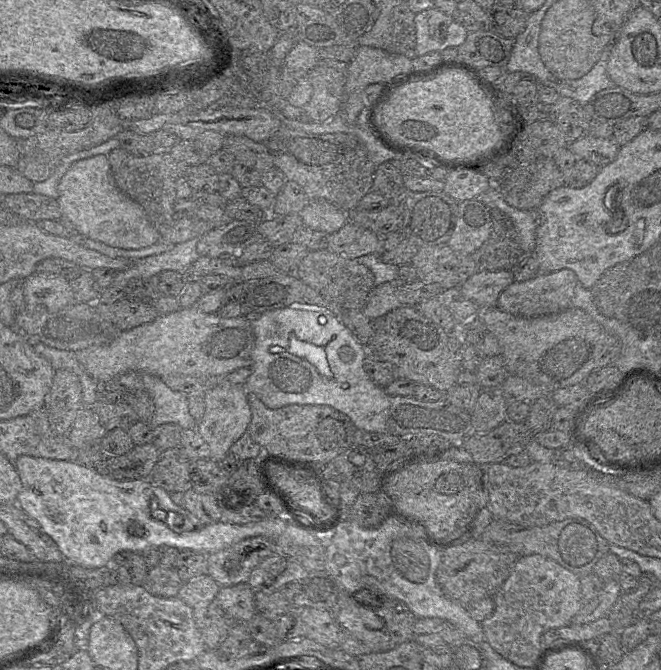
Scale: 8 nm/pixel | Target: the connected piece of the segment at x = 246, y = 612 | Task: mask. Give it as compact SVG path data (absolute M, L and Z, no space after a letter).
M248 583L221 587L214 603L236 622L247 623L257 613L255 591Z

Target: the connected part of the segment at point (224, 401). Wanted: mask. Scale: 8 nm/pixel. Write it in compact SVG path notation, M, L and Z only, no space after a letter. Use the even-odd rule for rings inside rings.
M223 380L216 387L204 393L205 412L196 425L196 431L210 449L210 459L220 463L230 453L231 446L247 431L251 422L248 394L243 386L236 386Z

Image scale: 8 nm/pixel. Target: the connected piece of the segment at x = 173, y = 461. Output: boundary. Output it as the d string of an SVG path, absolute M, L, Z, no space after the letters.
M180 447L168 449L161 453L149 480L168 493L185 493L194 486L194 461Z

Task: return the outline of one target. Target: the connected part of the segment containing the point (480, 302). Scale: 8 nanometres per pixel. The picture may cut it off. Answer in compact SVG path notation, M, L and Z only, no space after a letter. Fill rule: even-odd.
M511 270L476 271L460 287L462 295L479 308L497 306L501 292L514 282Z

